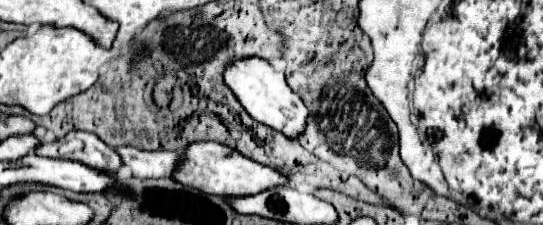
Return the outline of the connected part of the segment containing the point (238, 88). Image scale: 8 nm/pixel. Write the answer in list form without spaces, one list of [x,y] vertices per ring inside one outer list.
[[[262,58],[236,60],[232,66],[226,68],[224,82],[254,120],[270,126],[276,132],[282,132],[290,140],[298,140],[300,134],[304,134],[304,126],[308,122],[308,108],[304,106],[302,98],[286,84],[284,74],[278,72],[270,62]]]

